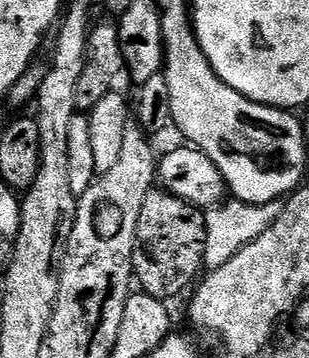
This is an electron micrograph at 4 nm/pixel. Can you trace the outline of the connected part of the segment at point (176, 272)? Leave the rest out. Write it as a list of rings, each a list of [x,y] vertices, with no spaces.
[[[151,190],[148,198],[144,198],[144,210],[140,210],[138,241],[134,247],[137,287],[139,284],[142,287],[139,289],[147,296],[170,302],[173,296],[180,295],[199,279],[206,262],[205,249],[206,217],[203,209],[193,208],[171,192]]]

